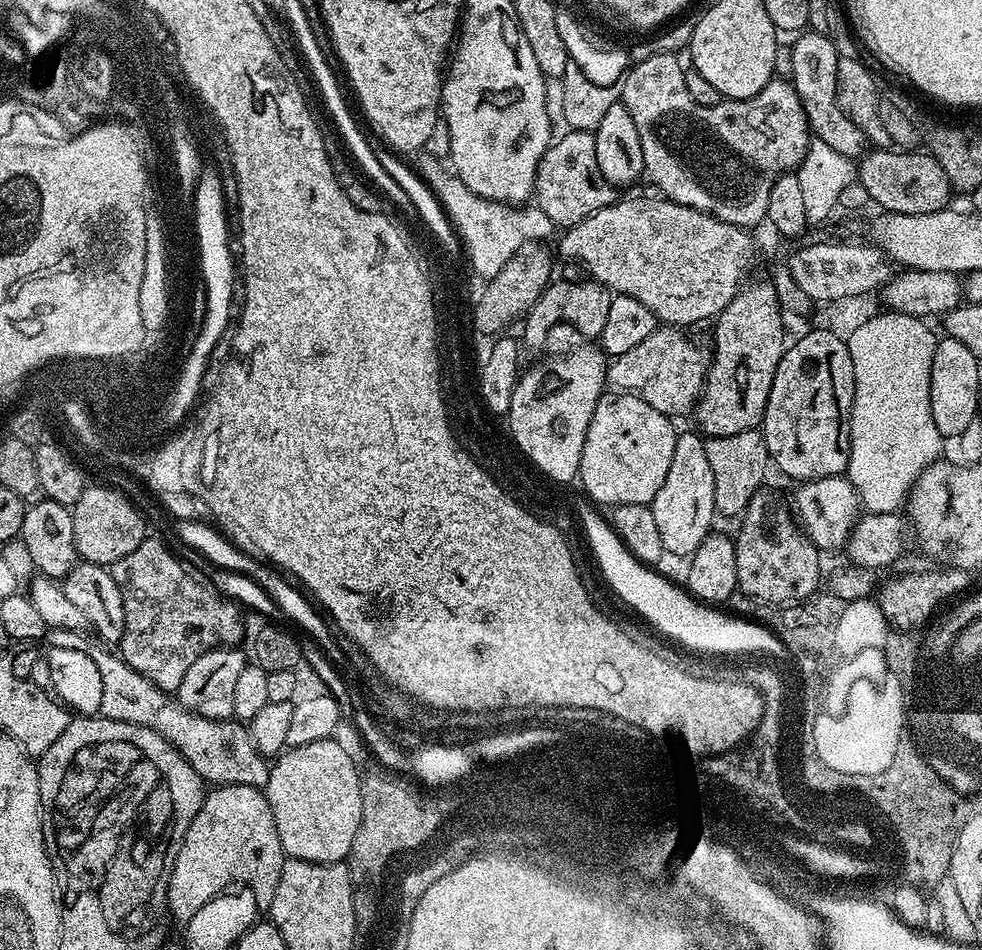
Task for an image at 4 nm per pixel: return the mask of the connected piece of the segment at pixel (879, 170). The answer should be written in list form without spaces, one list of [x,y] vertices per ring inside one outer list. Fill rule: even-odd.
[[[884,148],[871,149],[857,165],[857,179],[866,186],[875,205],[880,204],[882,210],[890,214],[930,214],[949,205],[951,182],[934,155],[924,150],[886,151]]]

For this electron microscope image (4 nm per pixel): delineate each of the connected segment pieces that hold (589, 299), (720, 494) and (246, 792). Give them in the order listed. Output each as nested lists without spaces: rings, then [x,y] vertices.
[[[560,278],[550,283],[537,298],[536,304],[526,313],[526,319],[523,321],[523,324],[525,323],[524,340],[522,336],[523,347],[525,349],[542,347],[544,335],[555,324],[569,324],[570,327],[577,328],[584,338],[599,338],[606,326],[606,314],[610,314],[610,302],[613,295],[612,289],[591,278],[578,282]]]
[[[751,428],[742,434],[729,434],[726,438],[709,436],[705,439],[706,458],[714,473],[714,506],[724,516],[743,517],[752,501],[757,499],[760,487],[768,476],[770,457],[763,431]]]
[[[237,784],[213,787],[205,795],[198,814],[194,814],[194,822],[190,822],[178,858],[167,875],[167,911],[174,919],[187,922],[229,886],[251,888],[258,908],[271,909],[285,859],[284,847],[274,826],[274,814],[263,791]]]

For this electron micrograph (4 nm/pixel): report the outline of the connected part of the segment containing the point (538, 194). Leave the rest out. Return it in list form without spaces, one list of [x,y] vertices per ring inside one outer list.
[[[566,131],[561,140],[553,139],[542,154],[534,191],[534,204],[550,218],[554,226],[573,228],[590,214],[616,203],[617,189],[602,174],[598,166],[596,137],[591,131]]]

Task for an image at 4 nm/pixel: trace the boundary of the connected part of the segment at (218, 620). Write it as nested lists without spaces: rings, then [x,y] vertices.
[[[145,538],[138,550],[110,565],[122,594],[124,633],[118,654],[142,678],[164,692],[179,693],[182,678],[202,654],[212,648],[236,646],[244,636],[241,605],[219,592],[204,576],[197,574],[160,540]]]

